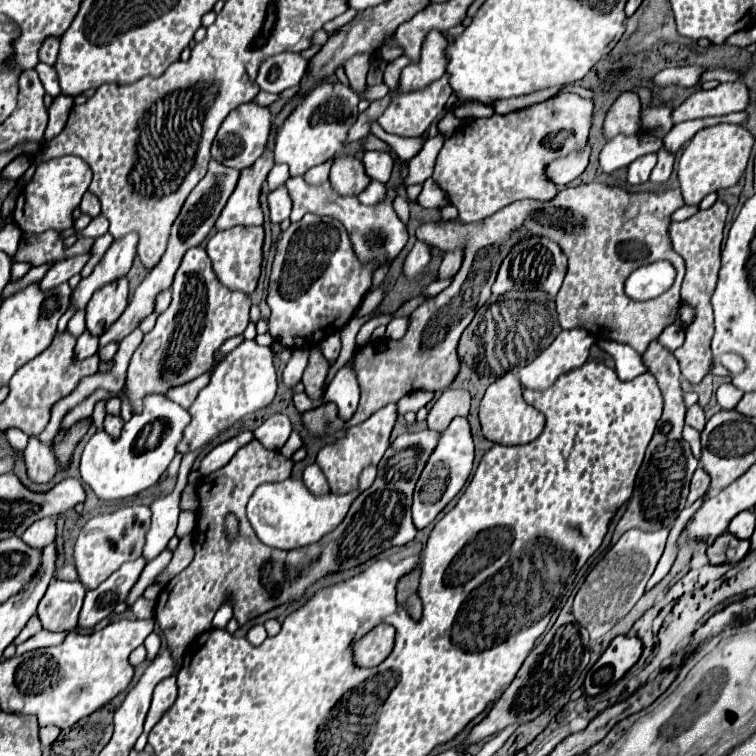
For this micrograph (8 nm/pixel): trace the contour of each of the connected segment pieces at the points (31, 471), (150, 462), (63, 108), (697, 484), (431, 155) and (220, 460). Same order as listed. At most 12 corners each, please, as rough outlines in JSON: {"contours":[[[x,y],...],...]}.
{"contours":[[[30,438],[24,450],[26,474],[48,484],[58,472],[52,448]],[[146,396],[118,438],[96,432],[80,476],[122,500],[164,474],[188,412]],[[60,94],[48,108],[44,140],[58,136],[72,110],[72,98]],[[702,466],[690,482],[688,504],[706,494],[710,476]],[[444,134],[428,138],[408,164],[403,184],[422,184],[432,176]],[[242,432],[218,444],[204,456],[198,469],[207,476],[226,466],[240,446],[252,440]]]}

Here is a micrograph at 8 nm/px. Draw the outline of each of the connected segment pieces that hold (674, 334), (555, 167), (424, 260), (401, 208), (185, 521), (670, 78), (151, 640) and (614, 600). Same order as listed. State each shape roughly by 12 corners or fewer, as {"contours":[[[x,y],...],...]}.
{"contours":[[[676,326],[660,334],[658,342],[668,350],[684,344],[684,328]],[[590,144],[552,160],[546,176],[568,186],[586,170]],[[416,240],[406,256],[404,276],[420,278],[430,262],[430,246]],[[396,196],[394,210],[408,226],[410,208],[404,196]],[[180,512],[176,536],[182,538],[194,530],[196,516]],[[666,68],[656,74],[656,86],[696,86],[706,68]],[[155,632],[146,638],[146,648],[150,660],[159,653],[161,640]],[[670,528],[628,530],[572,612],[592,640],[642,598]]]}

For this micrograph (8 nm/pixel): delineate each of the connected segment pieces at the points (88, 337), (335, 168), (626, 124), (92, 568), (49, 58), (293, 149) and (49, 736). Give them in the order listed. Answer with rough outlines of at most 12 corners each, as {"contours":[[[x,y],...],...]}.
{"contours":[[[82,332],[76,344],[76,358],[98,352],[98,336]],[[356,156],[332,162],[330,182],[342,196],[356,196],[370,184]],[[626,92],[604,122],[610,140],[640,132],[640,100]],[[150,508],[88,520],[74,544],[78,582],[94,590],[140,558]],[[46,38],[39,50],[39,59],[56,64],[60,40]],[[316,84],[280,126],[290,176],[344,154],[360,98]],[[56,726],[40,728],[40,744],[54,744],[60,734]]]}

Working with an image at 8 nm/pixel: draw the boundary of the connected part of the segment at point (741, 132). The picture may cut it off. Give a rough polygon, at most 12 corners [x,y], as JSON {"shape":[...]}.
{"shape":[[738,124],[700,130],[680,158],[684,202],[734,186],[754,138]]}

